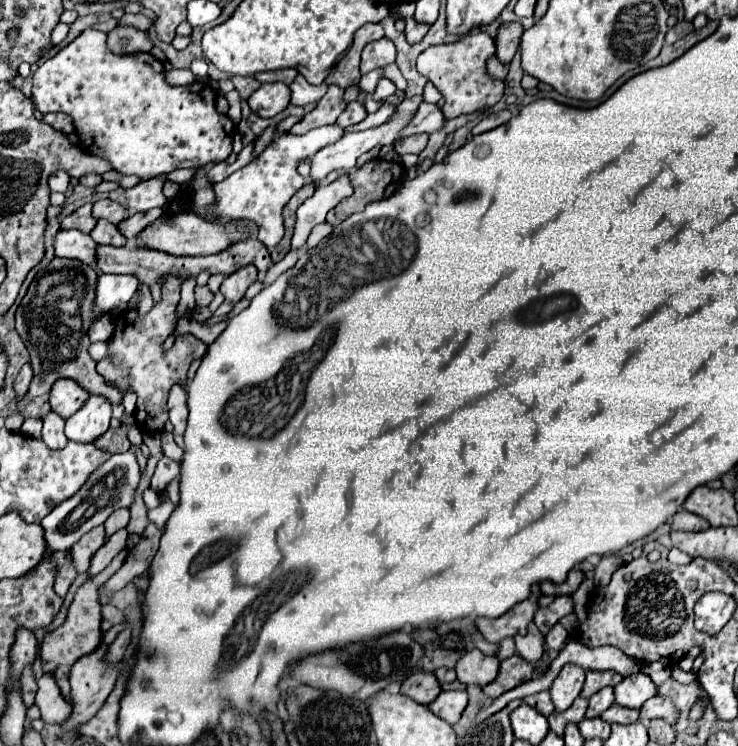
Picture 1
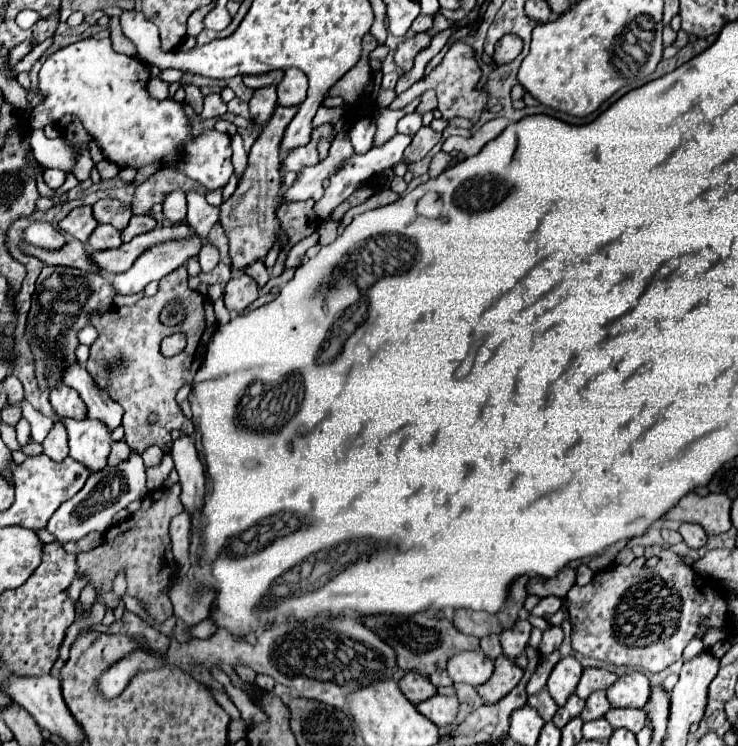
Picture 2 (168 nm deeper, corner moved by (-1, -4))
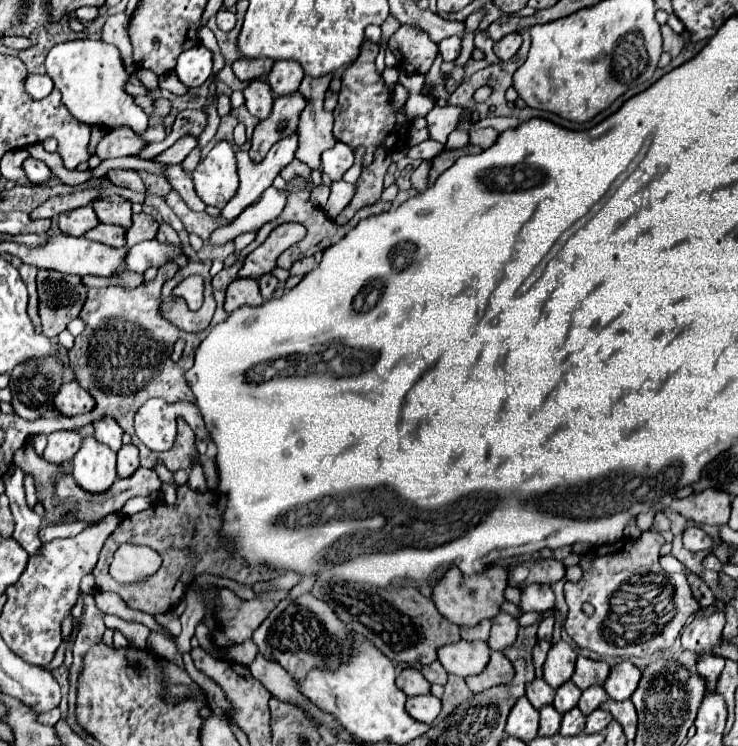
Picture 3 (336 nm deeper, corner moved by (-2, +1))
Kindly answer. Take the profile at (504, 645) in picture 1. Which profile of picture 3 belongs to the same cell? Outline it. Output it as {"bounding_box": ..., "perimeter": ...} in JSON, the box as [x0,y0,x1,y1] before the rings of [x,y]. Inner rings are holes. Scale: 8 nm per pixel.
{"bounding_box":[460,619,490,641],"perimeter":[[[488,619],[480,621],[474,627],[460,627],[462,639],[480,639],[480,641],[486,641],[488,633],[490,633],[490,621]]]}

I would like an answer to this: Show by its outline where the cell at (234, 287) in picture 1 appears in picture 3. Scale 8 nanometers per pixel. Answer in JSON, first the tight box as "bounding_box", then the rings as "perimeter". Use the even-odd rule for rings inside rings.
{"bounding_box":[224,279,262,313],"perimeter":[[[236,279],[228,291],[226,291],[226,303],[224,303],[224,311],[232,313],[238,307],[258,307],[262,305],[262,295],[258,289],[258,281],[250,281],[250,279]]]}

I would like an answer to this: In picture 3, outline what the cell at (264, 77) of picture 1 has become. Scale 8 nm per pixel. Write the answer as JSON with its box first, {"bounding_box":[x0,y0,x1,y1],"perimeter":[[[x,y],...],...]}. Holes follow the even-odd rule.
{"bounding_box":[232,57,272,81],"perimeter":[[[240,57],[232,63],[232,71],[238,79],[242,81],[254,81],[256,77],[266,77],[266,73],[272,67],[272,59],[268,57],[258,57],[258,59],[248,59],[248,57]]]}

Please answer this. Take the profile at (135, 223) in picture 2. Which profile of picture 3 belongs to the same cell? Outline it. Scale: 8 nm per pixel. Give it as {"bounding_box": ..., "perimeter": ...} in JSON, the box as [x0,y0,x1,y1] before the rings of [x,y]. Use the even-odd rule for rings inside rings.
{"bounding_box":[126,213,158,247],"perimeter":[[[138,213],[132,217],[132,227],[126,231],[126,245],[132,247],[140,241],[154,239],[156,233],[158,233],[158,223],[154,221],[154,217],[146,213]]]}

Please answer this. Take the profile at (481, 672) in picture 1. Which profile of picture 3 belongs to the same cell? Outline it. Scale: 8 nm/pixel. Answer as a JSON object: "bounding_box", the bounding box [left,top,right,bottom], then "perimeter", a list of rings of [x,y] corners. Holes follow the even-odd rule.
{"bounding_box":[438,641,490,675],"perimeter":[[[456,641],[438,649],[438,661],[452,675],[478,675],[490,661],[490,647],[484,641]]]}

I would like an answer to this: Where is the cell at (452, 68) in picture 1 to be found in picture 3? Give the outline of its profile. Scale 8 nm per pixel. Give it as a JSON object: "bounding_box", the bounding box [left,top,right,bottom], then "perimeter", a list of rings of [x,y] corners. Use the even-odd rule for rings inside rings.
{"bounding_box":[438,35,460,61],"perimeter":[[[452,35],[452,37],[446,37],[438,43],[438,51],[442,55],[444,61],[454,61],[458,55],[460,55],[460,37]]]}

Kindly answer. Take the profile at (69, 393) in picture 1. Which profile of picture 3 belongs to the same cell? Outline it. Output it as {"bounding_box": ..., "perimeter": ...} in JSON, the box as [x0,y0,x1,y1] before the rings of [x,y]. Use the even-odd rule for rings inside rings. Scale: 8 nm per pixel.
{"bounding_box":[54,381,94,417],"perimeter":[[[76,381],[64,383],[54,399],[54,407],[66,417],[88,413],[94,409],[94,405],[94,397],[90,397],[90,393],[82,389]]]}

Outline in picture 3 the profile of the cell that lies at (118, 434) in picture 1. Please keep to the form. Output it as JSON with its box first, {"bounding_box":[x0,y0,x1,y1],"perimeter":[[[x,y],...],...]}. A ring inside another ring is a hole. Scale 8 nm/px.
{"bounding_box":[118,445,140,479],"perimeter":[[[124,445],[124,447],[118,451],[118,477],[120,477],[120,479],[130,477],[138,467],[140,467],[138,449],[136,449],[134,445]]]}

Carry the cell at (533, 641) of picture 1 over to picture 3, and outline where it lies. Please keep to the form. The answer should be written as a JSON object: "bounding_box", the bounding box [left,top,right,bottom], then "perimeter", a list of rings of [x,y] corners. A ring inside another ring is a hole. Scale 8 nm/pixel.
{"bounding_box":[488,613,518,651],"perimeter":[[[498,613],[492,617],[492,629],[488,637],[488,647],[492,651],[504,651],[518,635],[518,621],[510,613]]]}

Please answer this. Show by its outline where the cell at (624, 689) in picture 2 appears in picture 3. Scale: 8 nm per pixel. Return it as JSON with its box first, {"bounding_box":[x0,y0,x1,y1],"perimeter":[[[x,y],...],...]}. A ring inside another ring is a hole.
{"bounding_box":[602,661,642,701],"perimeter":[[[622,661],[622,663],[616,663],[610,667],[610,675],[602,687],[610,699],[624,701],[624,699],[630,699],[630,695],[638,687],[640,675],[642,673],[636,665],[632,665],[630,661]]]}

